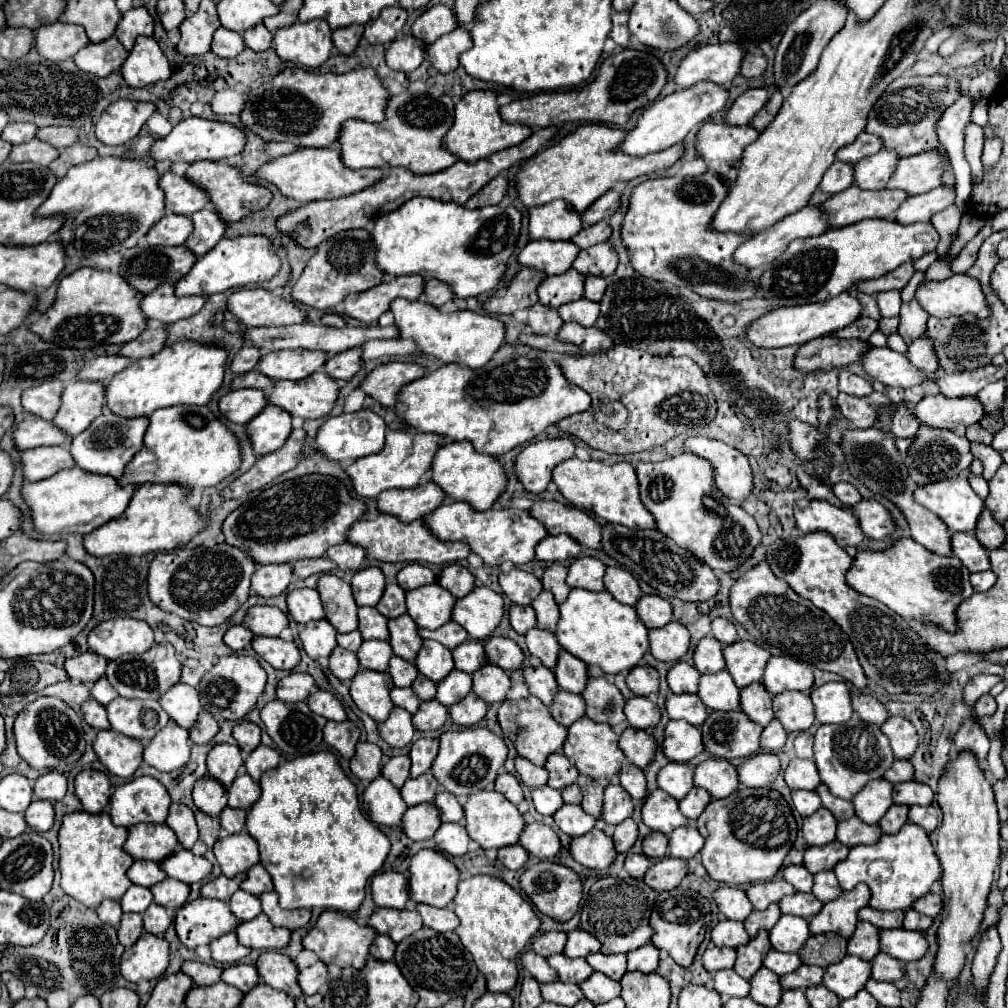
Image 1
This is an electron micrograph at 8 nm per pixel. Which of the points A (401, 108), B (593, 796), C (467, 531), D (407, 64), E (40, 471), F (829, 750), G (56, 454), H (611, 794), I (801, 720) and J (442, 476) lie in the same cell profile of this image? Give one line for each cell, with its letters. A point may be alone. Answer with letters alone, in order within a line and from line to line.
A
B
C
D
E G
F
H
I
J

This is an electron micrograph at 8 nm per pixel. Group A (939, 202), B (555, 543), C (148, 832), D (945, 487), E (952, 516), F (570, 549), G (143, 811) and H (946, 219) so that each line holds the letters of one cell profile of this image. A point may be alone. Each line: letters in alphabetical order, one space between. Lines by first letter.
A
B F
C
D E
G
H

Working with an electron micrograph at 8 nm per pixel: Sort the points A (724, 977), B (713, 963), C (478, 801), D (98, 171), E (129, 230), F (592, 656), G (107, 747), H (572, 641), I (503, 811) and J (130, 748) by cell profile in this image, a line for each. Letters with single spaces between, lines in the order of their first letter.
A
B
C I
D E
F H
G J

